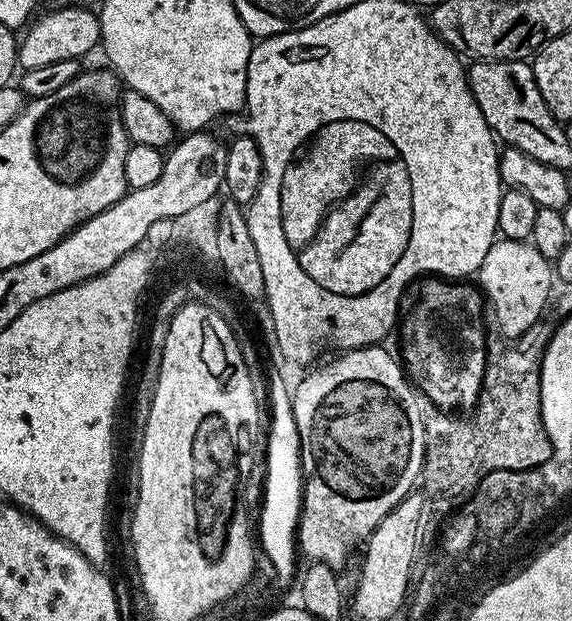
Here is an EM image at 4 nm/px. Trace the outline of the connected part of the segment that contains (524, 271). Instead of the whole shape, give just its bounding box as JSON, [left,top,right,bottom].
[479,239,555,339]

